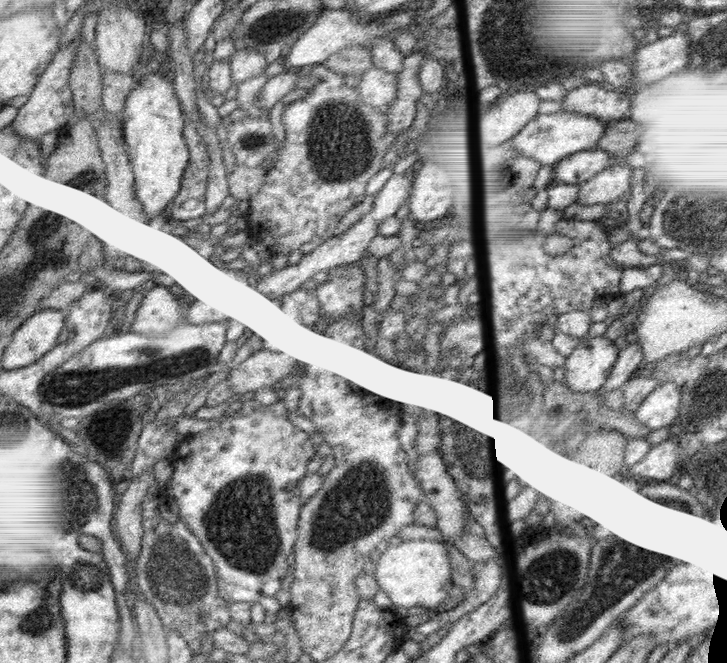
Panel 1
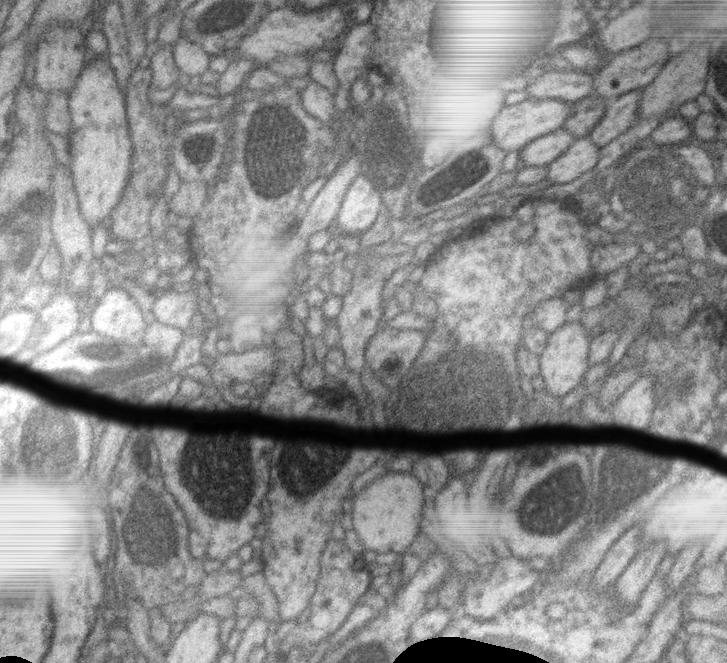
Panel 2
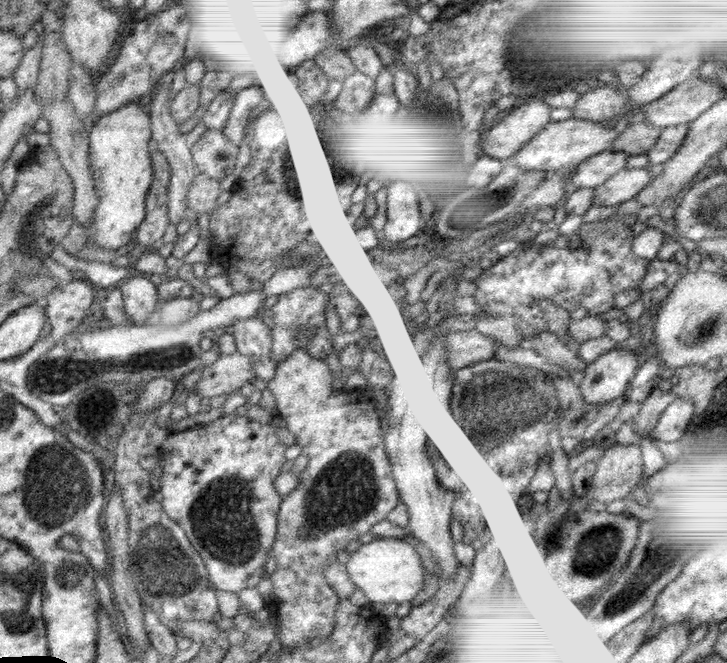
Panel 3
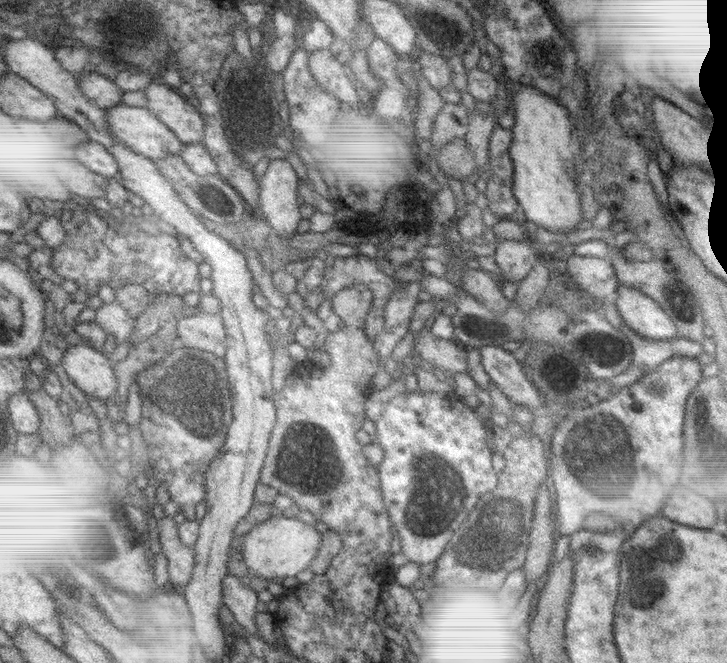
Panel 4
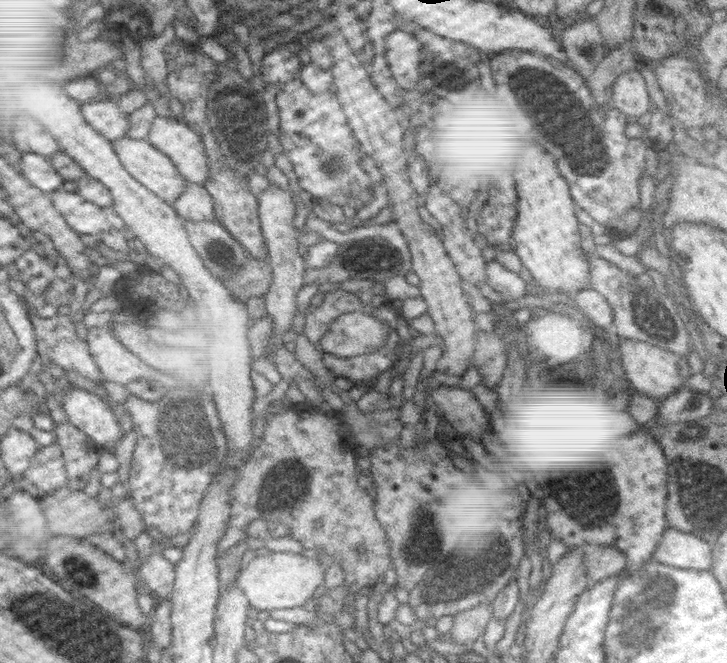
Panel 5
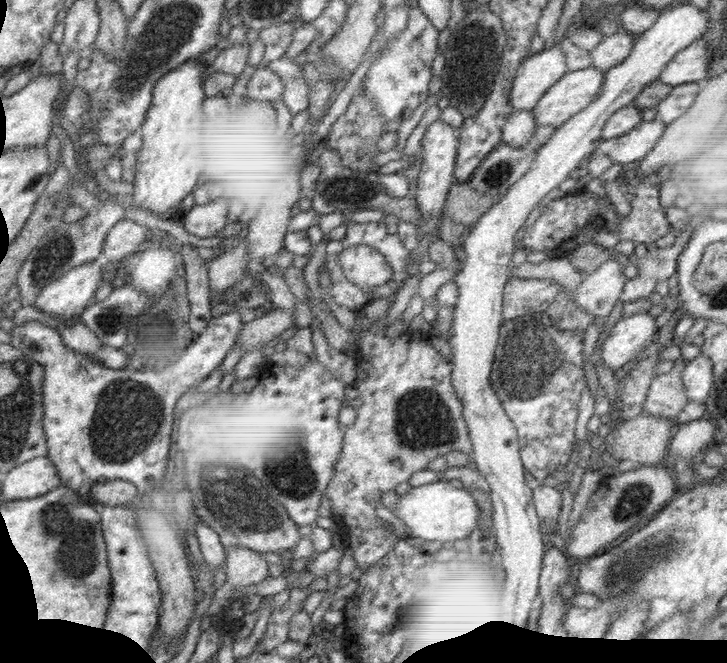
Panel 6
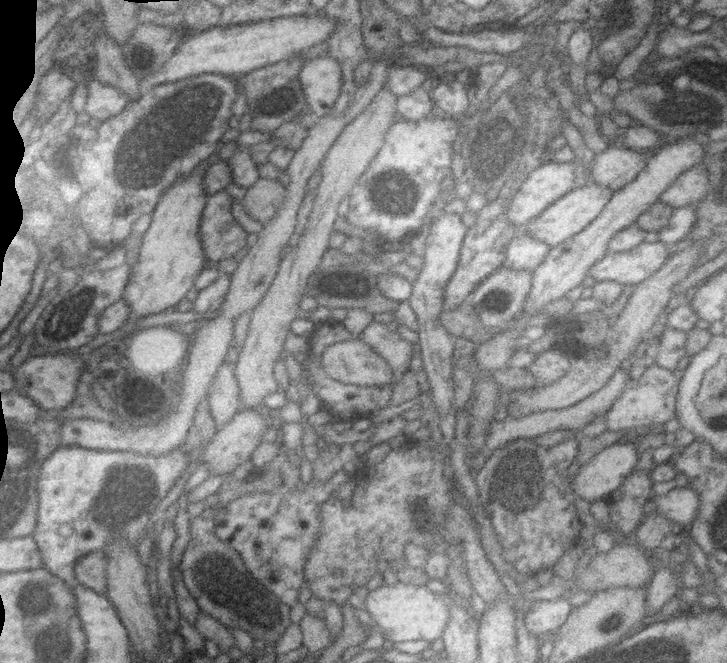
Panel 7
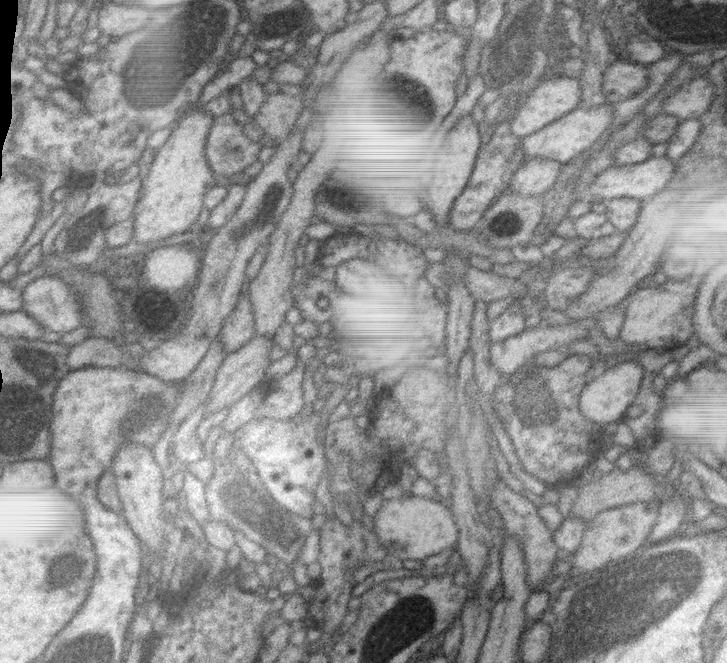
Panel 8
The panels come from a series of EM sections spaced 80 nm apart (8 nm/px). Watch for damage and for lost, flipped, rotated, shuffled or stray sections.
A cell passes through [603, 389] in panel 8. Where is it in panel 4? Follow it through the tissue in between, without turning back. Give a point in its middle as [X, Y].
[88, 368]

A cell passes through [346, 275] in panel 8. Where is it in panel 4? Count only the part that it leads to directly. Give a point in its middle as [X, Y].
[314, 456]

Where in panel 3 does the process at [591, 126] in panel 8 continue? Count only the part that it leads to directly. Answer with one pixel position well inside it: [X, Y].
[560, 146]

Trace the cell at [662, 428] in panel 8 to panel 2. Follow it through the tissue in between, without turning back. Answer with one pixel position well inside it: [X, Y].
[634, 410]

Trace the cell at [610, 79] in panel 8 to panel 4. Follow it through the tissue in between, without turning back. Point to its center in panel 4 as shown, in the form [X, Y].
[101, 89]

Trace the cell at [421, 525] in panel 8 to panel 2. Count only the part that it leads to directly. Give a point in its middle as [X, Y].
[388, 515]

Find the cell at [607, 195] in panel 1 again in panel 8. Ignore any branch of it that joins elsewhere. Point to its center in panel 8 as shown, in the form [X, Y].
[642, 181]

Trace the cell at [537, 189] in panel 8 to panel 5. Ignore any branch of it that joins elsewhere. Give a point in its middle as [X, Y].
[195, 204]

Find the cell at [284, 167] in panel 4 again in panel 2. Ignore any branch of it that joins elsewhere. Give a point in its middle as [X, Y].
[361, 204]

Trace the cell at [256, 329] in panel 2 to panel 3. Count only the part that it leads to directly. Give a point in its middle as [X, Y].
[251, 338]

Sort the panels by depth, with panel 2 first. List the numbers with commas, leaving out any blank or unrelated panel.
2, 1, 3, 4, 6, 5, 7, 8

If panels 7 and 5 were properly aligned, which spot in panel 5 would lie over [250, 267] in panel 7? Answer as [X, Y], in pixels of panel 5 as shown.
[470, 248]

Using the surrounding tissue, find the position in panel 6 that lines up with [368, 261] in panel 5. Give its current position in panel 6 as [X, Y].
[344, 192]

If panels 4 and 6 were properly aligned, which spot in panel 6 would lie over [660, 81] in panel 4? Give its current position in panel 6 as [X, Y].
[60, 48]

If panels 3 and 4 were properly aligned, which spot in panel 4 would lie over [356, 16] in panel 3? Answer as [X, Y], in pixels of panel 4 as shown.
[324, 0]

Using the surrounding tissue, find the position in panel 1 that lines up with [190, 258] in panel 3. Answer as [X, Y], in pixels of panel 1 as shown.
[229, 234]

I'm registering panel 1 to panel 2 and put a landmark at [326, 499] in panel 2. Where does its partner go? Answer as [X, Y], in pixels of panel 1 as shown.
[357, 557]

